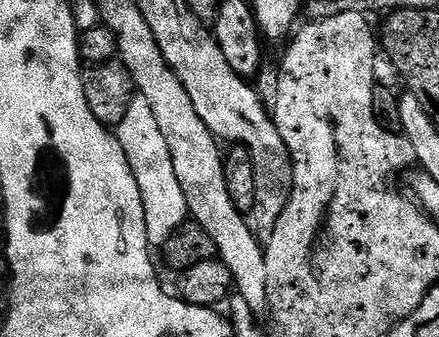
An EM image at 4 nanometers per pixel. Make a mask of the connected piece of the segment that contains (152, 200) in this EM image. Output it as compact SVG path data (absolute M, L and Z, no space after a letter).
M134 96L131 107L127 107L127 115L123 115L123 123L115 126L115 136L119 147L123 147L123 155L127 155L127 163L131 163L135 183L139 183L150 246L164 247L175 230L185 224L187 210L183 187L179 187L179 179L175 175L175 163L171 163L171 151L167 151L167 139L163 139L163 131L159 131L159 122L155 120L147 99Z

